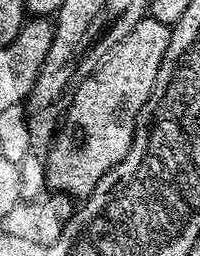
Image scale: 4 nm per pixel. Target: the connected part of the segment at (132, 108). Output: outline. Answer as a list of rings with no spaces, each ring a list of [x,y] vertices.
[[[149,16],[139,17],[135,22],[138,23],[109,47],[110,55],[77,83],[78,91],[76,86],[74,99],[72,94],[70,106],[68,102],[65,107],[54,141],[46,152],[46,184],[51,191],[85,199],[103,176],[124,160],[132,144],[138,113],[150,99],[171,31],[171,27]]]

